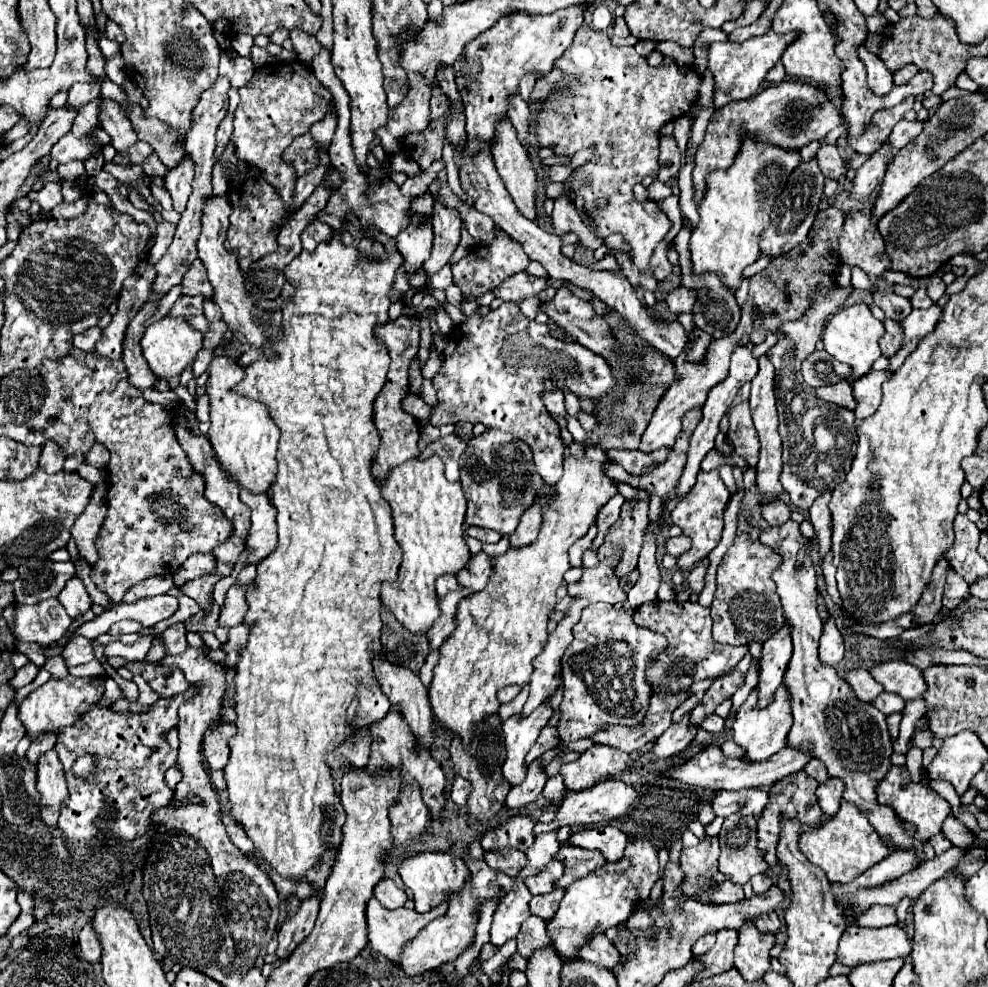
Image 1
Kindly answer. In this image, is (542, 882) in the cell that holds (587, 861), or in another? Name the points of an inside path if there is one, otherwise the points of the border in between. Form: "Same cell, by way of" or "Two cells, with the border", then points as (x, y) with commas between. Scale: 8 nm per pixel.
Two cells, with the border (554, 859), (562, 862), (564, 867), (564, 873), (562, 874), (562, 877), (556, 882), (556, 888)

